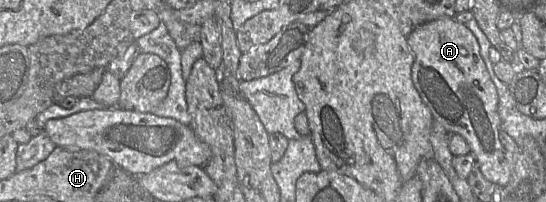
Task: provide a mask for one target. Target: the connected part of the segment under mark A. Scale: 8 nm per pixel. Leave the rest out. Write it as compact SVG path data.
M439 17L421 24L406 37L414 54L412 81L422 101L429 108L433 120L439 122L449 134L459 134L468 143L483 176L492 183L505 186L511 179L518 157L516 141L501 129L498 114L498 93L485 62L480 46L472 31L454 17Z

